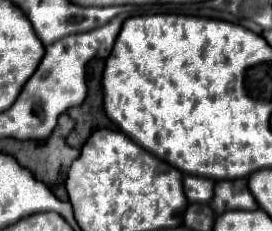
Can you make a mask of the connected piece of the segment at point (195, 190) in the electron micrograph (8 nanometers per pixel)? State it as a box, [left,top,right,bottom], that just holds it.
[184,176,214,202]

